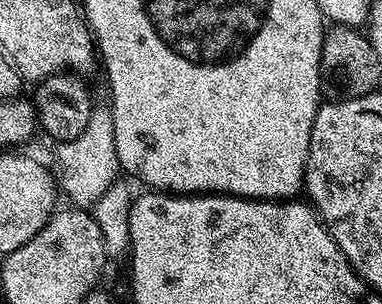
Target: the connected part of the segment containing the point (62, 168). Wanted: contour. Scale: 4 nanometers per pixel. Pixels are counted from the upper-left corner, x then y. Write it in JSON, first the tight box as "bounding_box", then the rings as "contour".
{"bounding_box":[56,104,121,208],"contour":[[[96,104],[86,130],[73,140],[60,142],[56,148],[59,163],[57,173],[62,194],[67,195],[72,206],[93,208],[103,197],[103,193],[118,180],[121,173],[115,148],[112,108],[108,104]]]}

